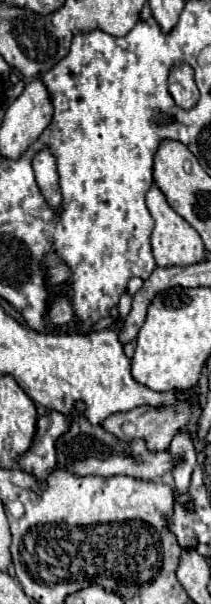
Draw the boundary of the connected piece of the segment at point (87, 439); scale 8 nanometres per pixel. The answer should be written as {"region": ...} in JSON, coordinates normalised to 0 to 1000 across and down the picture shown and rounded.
{"region":[[[355,690],[355,700],[327,704],[327,714],[261,730],[261,743],[270,743],[270,770],[355,790],[602,786],[640,793],[744,793],[829,773],[801,747],[697,743],[687,727],[573,730],[517,714],[498,714],[479,704],[431,704],[403,690]]]}

